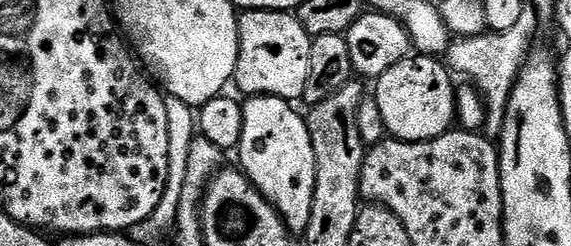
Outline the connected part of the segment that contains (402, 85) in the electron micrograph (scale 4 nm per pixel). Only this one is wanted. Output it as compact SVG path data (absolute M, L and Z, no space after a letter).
M412 54L397 62L397 66L389 66L389 70L374 81L373 91L386 135L405 142L425 142L452 131L457 120L457 84L451 81L451 76L452 69L442 59L422 54Z

